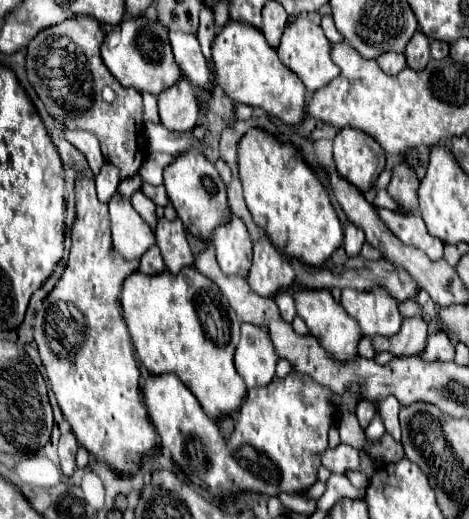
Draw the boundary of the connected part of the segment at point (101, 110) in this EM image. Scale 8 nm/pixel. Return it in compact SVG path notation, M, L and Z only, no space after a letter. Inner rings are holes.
M73 16L73 18L63 20L61 24L49 26L41 30L27 46L27 78L31 86L35 88L37 96L43 100L47 112L71 130L87 130L95 134L97 140L101 142L101 152L103 152L105 162L121 168L121 176L127 178L127 176L133 176L141 168L147 156L143 132L137 132L137 128L133 128L133 124L137 124L137 120L133 120L133 114L143 114L143 100L137 90L127 90L117 80L113 80L113 74L105 68L101 60L101 52L99 52L103 40L105 40L105 34L99 22L93 20L93 16ZM103 86L111 86L117 92L115 104L109 106L101 100Z

